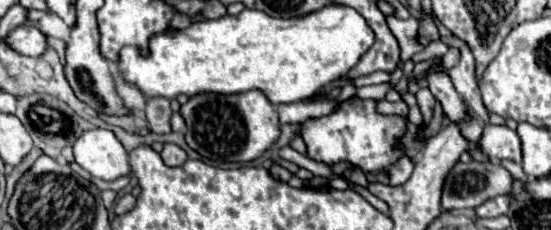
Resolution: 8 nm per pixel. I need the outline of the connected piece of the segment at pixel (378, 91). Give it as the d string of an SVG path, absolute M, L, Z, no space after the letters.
M380 84L380 86L362 86L356 90L354 98L360 100L380 100L384 98L384 92L388 90L388 84Z

